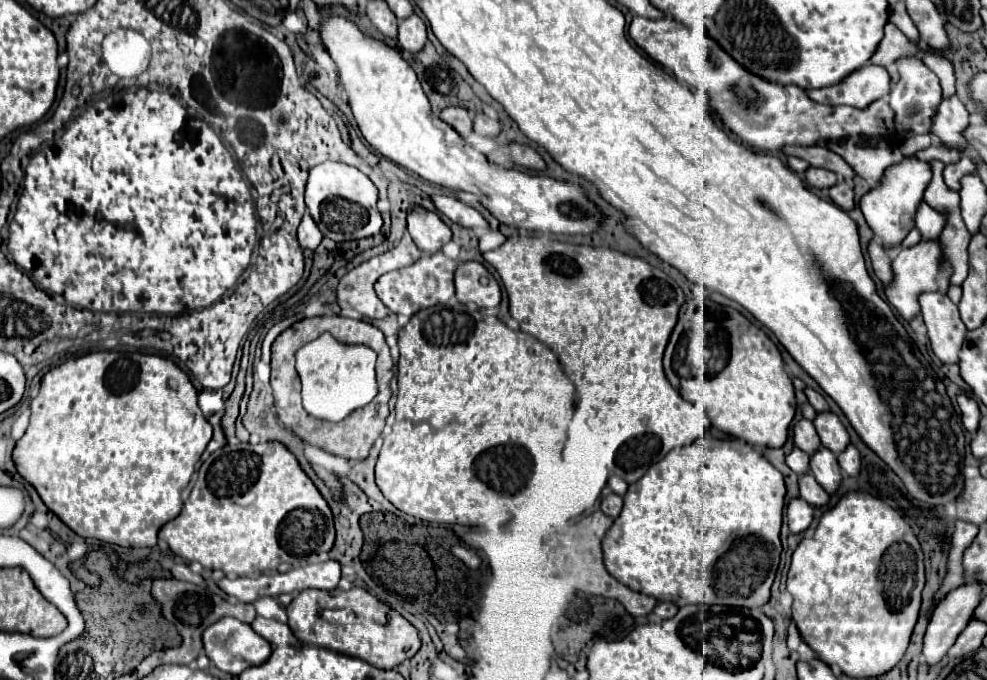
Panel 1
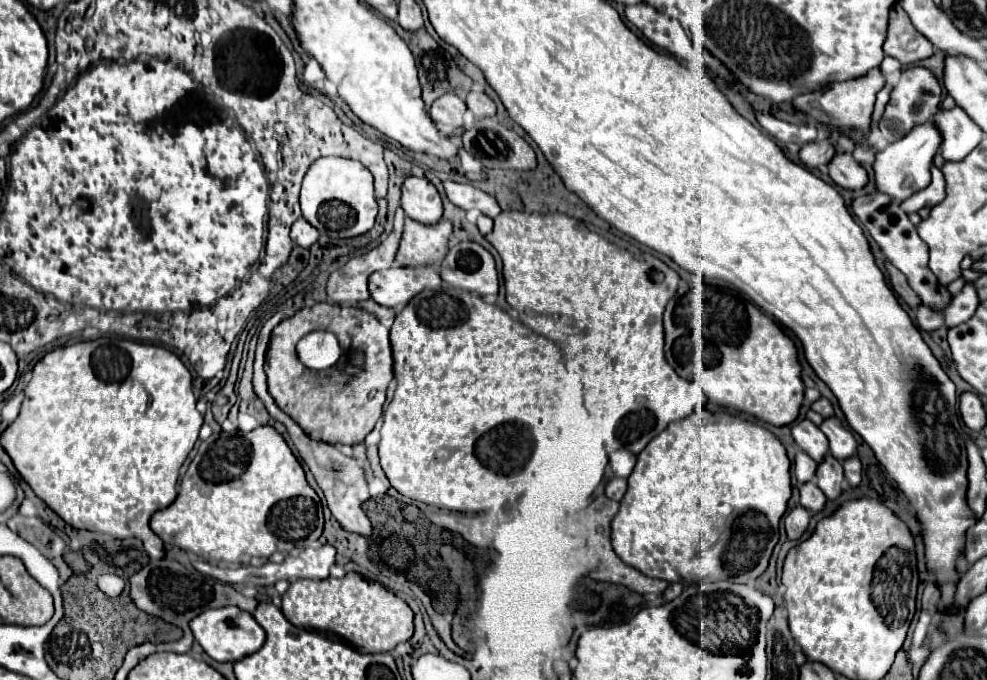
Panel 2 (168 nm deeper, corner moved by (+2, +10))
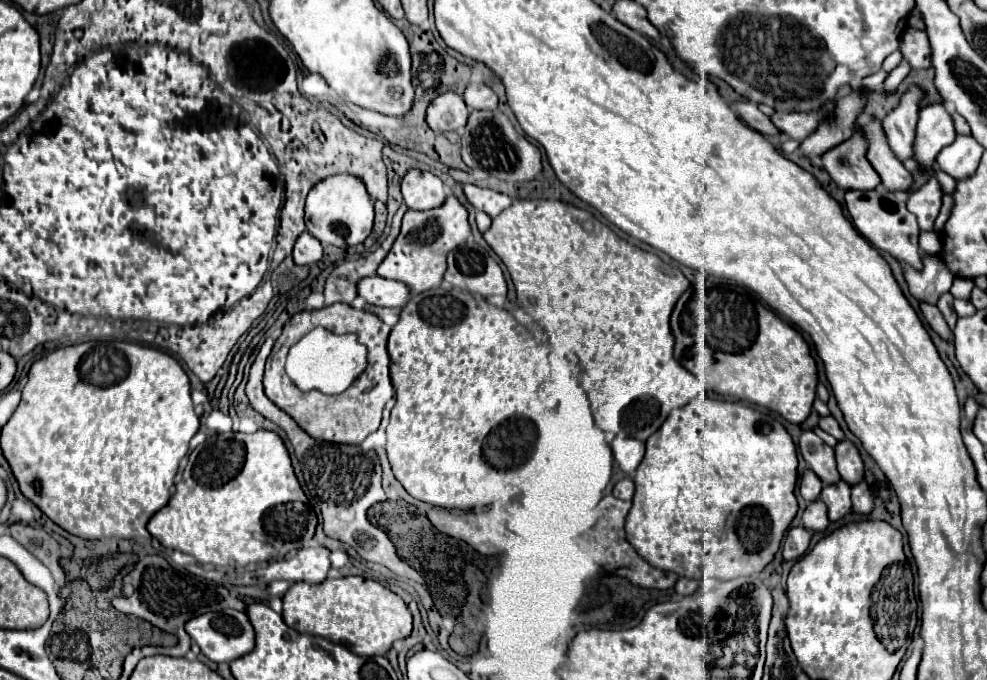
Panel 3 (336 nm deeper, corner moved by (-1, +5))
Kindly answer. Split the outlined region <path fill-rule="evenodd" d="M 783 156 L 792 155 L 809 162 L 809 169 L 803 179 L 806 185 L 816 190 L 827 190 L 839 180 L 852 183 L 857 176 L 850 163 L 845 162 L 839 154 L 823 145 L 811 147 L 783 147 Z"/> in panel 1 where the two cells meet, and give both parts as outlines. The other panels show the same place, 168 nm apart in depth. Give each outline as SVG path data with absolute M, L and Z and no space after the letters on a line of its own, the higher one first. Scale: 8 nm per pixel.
M823 145L811 147L783 147L783 156L792 155L798 158L803 158L809 162L810 167L823 168L830 170L838 176L839 180L852 183L857 176L855 169L850 166L850 163L845 162L839 154L832 152L828 147Z
M809 167L803 179L808 187L815 188L816 190L830 189L839 181L838 176L830 170L815 167Z

